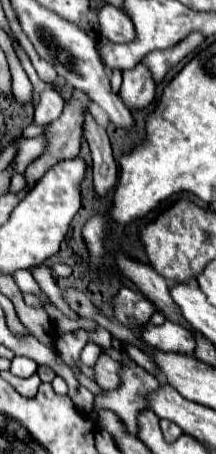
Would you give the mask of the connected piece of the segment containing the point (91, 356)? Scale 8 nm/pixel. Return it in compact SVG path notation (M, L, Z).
M87 341L87 345L81 351L81 363L87 367L93 367L97 363L97 357L101 355L101 347L95 345L93 341Z

